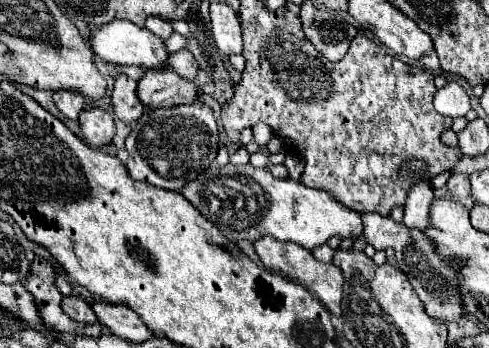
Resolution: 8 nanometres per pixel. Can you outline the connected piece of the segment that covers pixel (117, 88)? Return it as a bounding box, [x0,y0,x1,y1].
[112,74,144,124]

